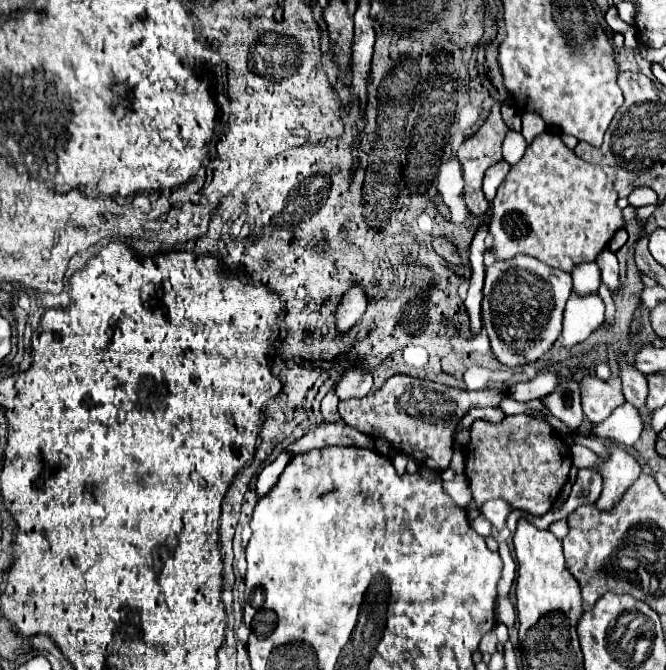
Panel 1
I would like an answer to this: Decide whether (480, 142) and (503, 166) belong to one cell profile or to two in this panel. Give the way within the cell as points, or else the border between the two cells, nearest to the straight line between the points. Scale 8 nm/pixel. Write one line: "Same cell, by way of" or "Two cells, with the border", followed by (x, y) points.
Two cells, with the border (491, 203), (484, 196), (483, 179), (485, 173), (494, 164), (503, 160)

